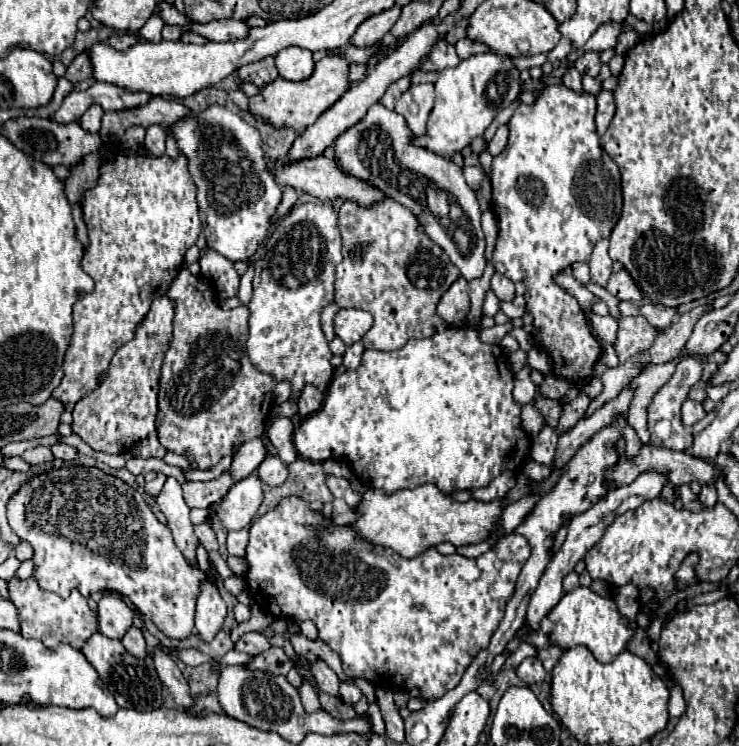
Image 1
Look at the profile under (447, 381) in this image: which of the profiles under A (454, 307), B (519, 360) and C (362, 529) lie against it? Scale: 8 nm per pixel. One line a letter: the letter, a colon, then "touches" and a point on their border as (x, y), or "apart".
A: touches (456, 327)
B: touches (508, 365)
C: touches (411, 487)

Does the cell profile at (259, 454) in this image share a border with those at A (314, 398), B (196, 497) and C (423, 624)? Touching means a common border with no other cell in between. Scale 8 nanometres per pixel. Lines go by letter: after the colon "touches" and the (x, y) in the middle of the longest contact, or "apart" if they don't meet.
A: apart
B: touches (231, 474)
C: apart

